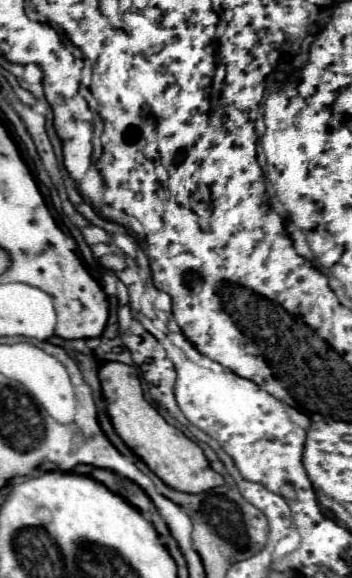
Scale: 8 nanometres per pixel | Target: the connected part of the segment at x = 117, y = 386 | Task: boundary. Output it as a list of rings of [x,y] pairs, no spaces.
[[[107,361],[99,369],[99,381],[103,397],[105,401],[109,401],[107,411],[117,435],[135,455],[139,455],[147,463],[147,467],[157,477],[163,479],[163,483],[183,493],[203,493],[223,485],[223,477],[211,469],[203,449],[191,439],[187,439],[177,427],[169,425],[159,415],[159,411],[145,401],[135,367],[117,361]]]

